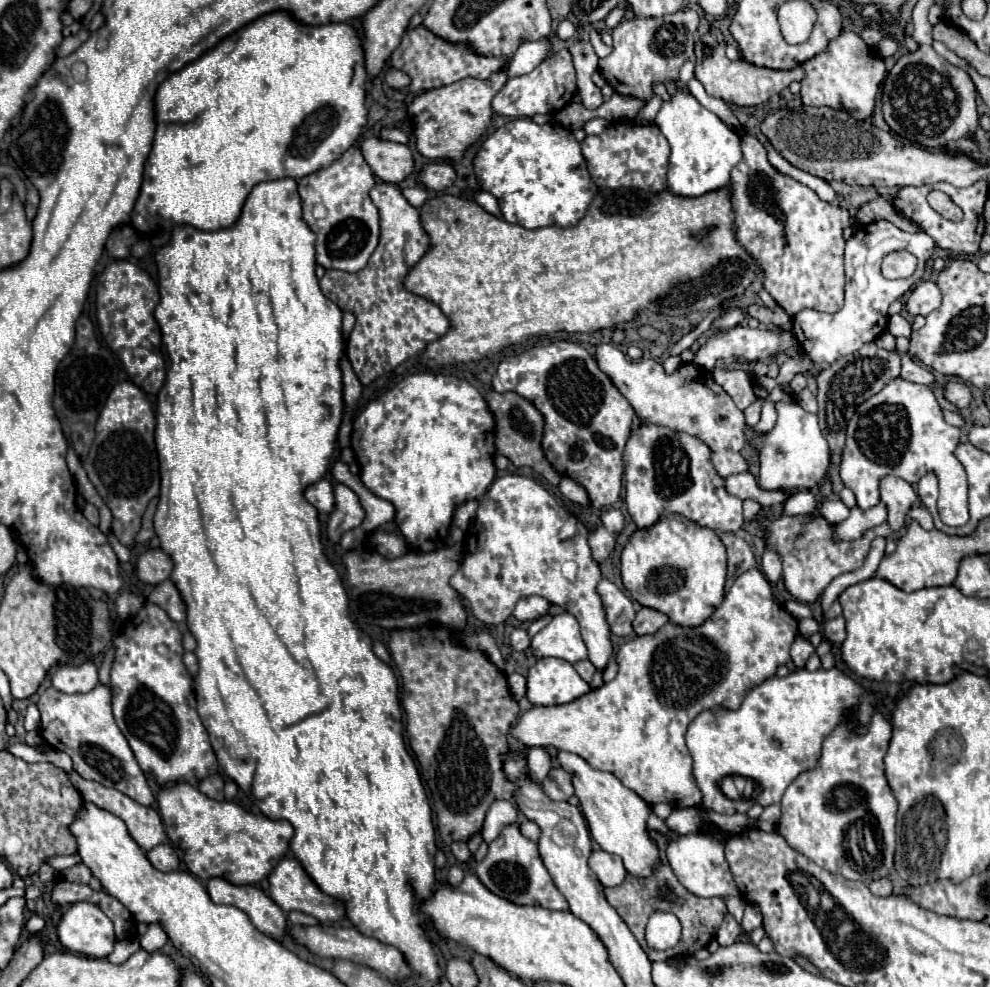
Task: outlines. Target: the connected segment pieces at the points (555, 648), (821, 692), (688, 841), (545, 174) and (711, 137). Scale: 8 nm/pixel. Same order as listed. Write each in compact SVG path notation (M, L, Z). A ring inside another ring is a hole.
M560 613L542 631L532 637L530 651L534 657L556 657L576 663L588 657L586 645L580 635L580 625L574 615Z
M798 669L786 677L768 677L764 683L752 687L738 709L714 707L698 713L686 731L686 745L694 757L692 775L702 791L700 807L734 815L746 813L754 803L770 805L772 797L780 803L784 789L798 773L814 769L822 739L840 723L846 709L856 707L852 719L864 727L870 715L878 709L874 697L852 681L842 671ZM728 775L740 775L754 781L754 793L750 799L732 801L720 791L720 783Z
M700 831L694 835L678 835L666 849L668 863L678 881L698 897L736 897L738 887L724 857L724 841L716 831Z
M532 119L508 121L482 143L474 159L474 169L476 169L480 187L492 193L500 201L502 217L508 223L516 223L526 229L538 229L538 227L548 227L548 225L572 227L586 215L592 199L598 193L596 185L592 183L588 175L588 163L582 155L580 143L574 139L572 131L564 129L558 123L538 125Z
M676 87L676 91L670 95L670 101L662 103L654 123L672 147L668 189L676 195L700 197L708 191L724 187L730 181L732 167L742 161L738 133L732 131L718 115L702 107L698 99L686 89Z

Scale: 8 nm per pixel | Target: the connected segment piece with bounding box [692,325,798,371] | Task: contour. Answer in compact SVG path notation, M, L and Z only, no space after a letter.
M738 325L738 327L730 329L728 333L718 333L718 335L712 337L706 345L702 345L702 347L696 351L692 363L700 365L700 367L704 367L704 369L708 369L708 371L712 371L712 369L714 369L714 363L716 363L718 359L732 357L732 355L734 355L734 357L744 357L746 361L772 359L772 357L776 357L776 355L780 355L780 353L784 353L784 351L796 347L796 343L798 343L798 341L796 341L794 333L784 331L784 329L750 329L750 327Z

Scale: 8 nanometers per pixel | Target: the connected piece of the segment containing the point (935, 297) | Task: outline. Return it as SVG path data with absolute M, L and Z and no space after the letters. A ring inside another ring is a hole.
M922 281L916 285L906 301L906 309L910 315L928 315L940 305L940 289L934 281Z

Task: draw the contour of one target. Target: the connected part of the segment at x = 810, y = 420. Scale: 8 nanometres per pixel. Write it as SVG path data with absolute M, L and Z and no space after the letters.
M776 403L776 407L778 407L776 427L762 437L752 437L752 447L758 451L760 461L758 485L762 489L784 491L814 489L830 469L830 449L828 441L824 439L818 427L818 417L794 403Z

